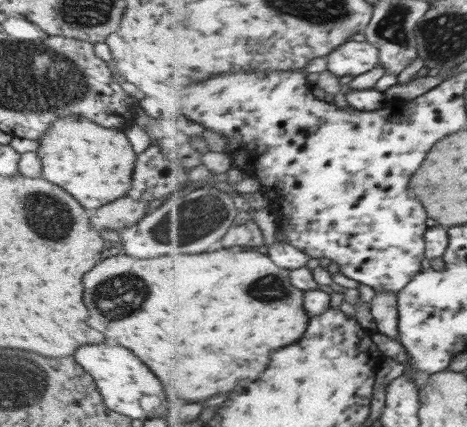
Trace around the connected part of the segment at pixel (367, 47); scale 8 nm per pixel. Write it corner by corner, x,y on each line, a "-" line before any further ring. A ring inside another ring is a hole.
350,40
329,56
328,70
338,77
358,77
377,69
382,62
382,51
368,40

